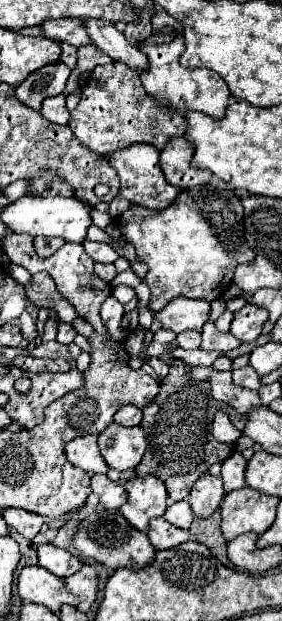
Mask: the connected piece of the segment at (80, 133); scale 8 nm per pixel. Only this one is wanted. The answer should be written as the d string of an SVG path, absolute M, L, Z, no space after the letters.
M111 62L97 66L91 72L91 80L83 88L81 102L71 112L69 128L89 150L101 156L111 156L115 150L123 150L131 144L151 144L161 150L169 138L185 134L187 120L181 112L167 108L159 110L159 106L145 94L139 74L123 62Z

